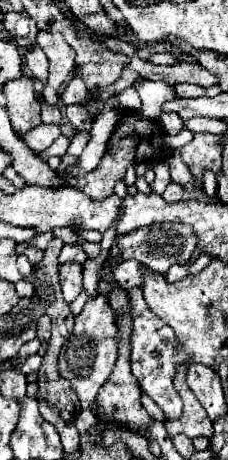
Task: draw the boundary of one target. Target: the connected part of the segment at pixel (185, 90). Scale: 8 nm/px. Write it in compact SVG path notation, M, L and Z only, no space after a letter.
M175 85L175 93L177 97L199 97L199 95L207 95L207 89L197 85Z

